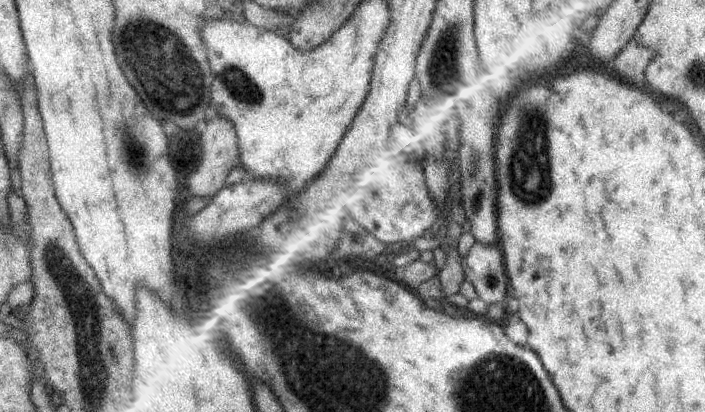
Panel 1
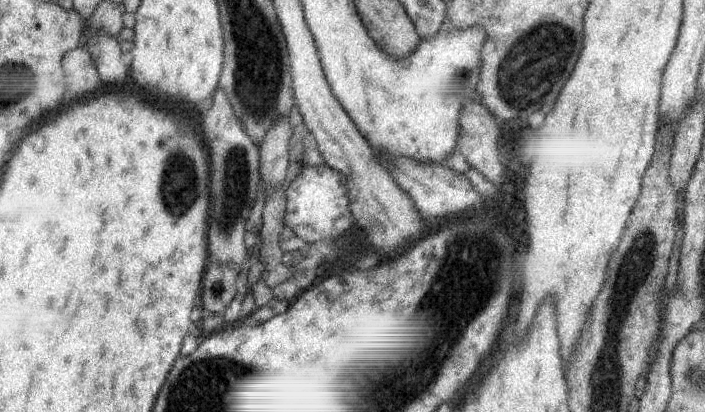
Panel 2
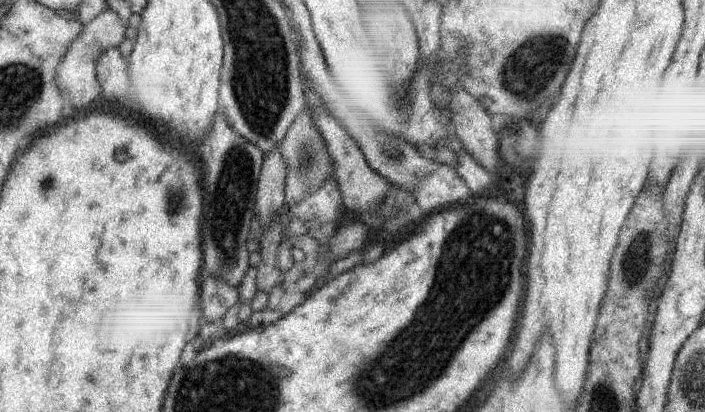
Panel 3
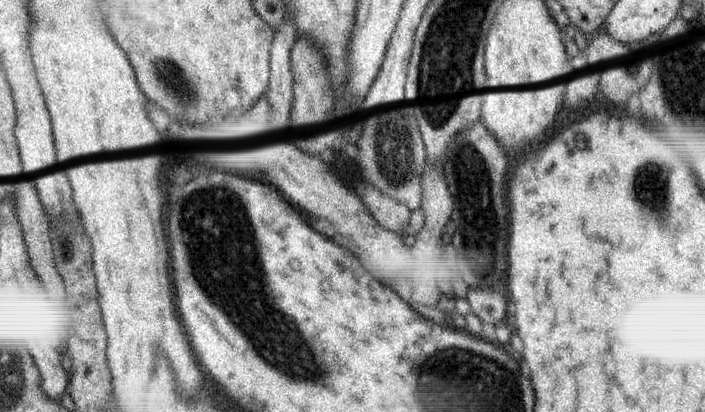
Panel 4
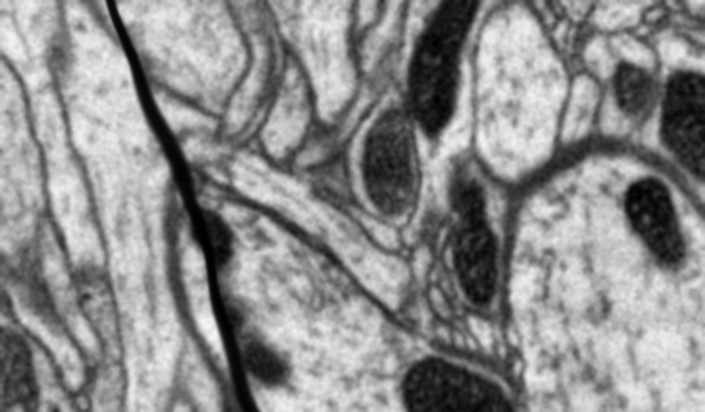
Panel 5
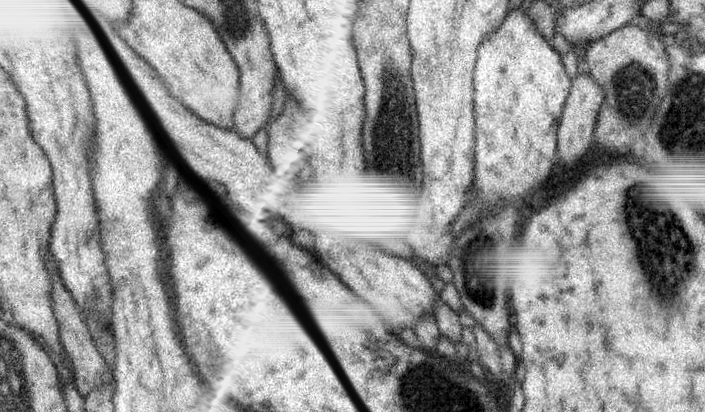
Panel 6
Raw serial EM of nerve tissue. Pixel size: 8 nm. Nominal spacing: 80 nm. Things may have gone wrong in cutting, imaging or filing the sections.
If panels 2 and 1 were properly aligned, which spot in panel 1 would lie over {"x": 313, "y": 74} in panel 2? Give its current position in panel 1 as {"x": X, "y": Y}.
{"x": 386, "y": 79}

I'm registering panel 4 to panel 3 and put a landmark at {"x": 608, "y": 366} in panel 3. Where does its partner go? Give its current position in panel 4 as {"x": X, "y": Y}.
{"x": 94, "y": 355}

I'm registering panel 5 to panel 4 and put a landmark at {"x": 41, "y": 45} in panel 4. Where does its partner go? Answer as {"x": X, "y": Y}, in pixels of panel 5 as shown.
{"x": 48, "y": 30}

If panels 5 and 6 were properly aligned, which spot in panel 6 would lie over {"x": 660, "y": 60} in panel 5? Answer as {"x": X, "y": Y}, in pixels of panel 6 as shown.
{"x": 664, "y": 54}

